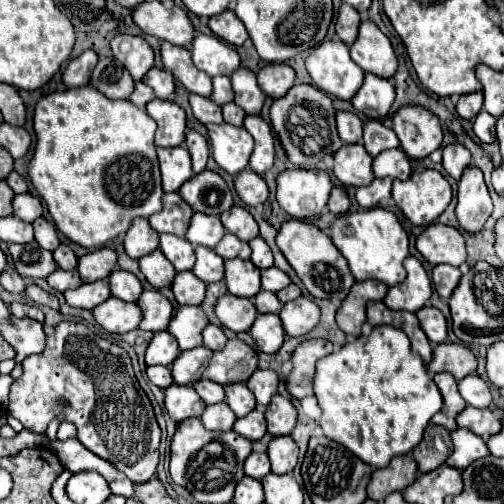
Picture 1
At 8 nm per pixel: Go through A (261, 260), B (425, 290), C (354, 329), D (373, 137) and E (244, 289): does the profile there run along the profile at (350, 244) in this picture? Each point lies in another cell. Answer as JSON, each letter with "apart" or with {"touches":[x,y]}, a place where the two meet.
{"A":"apart","B":{"touches":[406,273]},"C":{"touches":[374,279]},"D":"apart","E":"apart"}

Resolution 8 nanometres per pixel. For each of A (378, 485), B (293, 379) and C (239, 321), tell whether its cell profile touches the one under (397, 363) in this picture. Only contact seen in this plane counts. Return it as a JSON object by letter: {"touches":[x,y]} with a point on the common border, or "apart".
{"A":{"touches":[391,459]},"B":{"touches":[315,370]},"C":"apart"}

